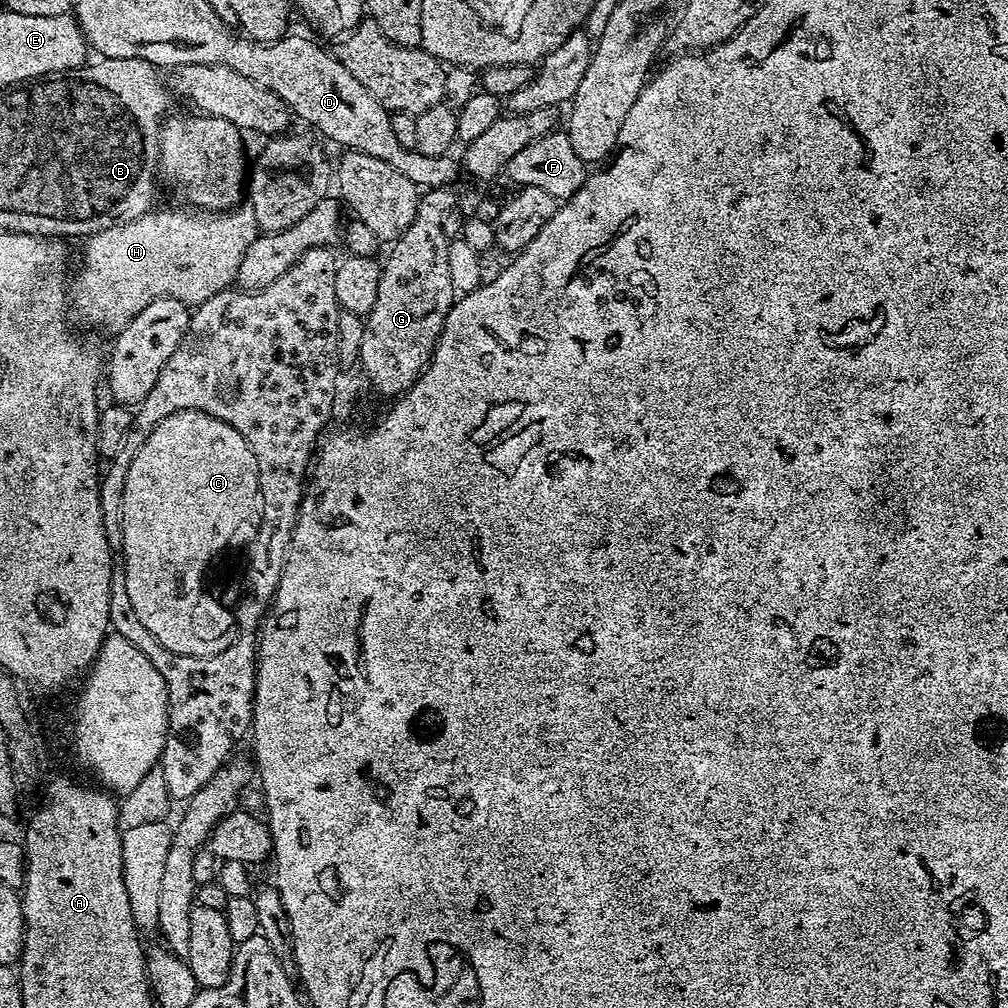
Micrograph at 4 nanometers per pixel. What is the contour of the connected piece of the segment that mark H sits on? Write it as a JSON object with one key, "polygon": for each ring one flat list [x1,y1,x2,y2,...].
{"polygon":[[153,210,142,218,138,218,134,222,130,222,126,226,116,226,110,230,102,230,97,236,87,237,86,244,88,249,84,252,84,265,80,268,80,273,76,276,76,296,74,292,74,308,80,311,80,316,92,328,101,328,104,332,112,332,111,334,119,334,132,323,133,320,143,317,153,303,159,300,177,300,189,306,199,306,212,300,220,292,227,292,237,283,240,275,240,267,243,264,243,258,250,246,256,240,258,235,258,227,256,218,251,210,232,210,225,214,192,214,190,216,184,212,159,212]]}

